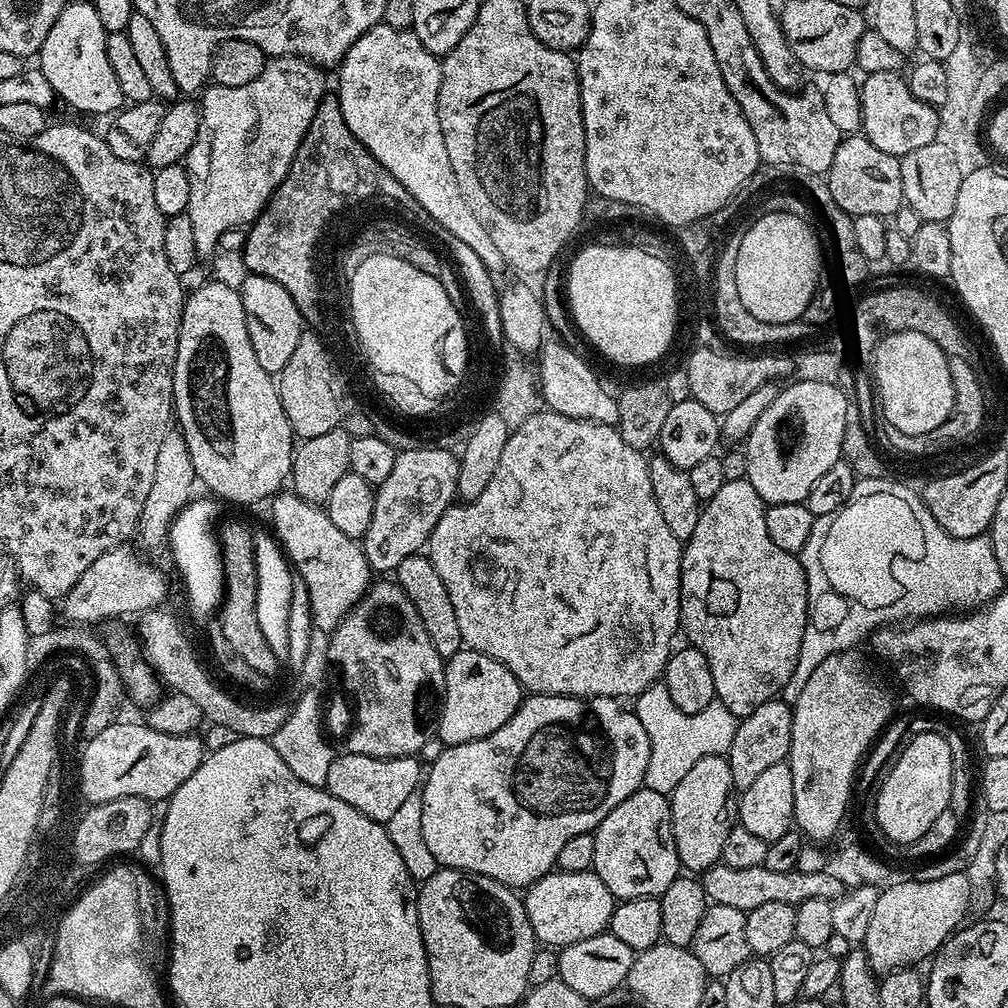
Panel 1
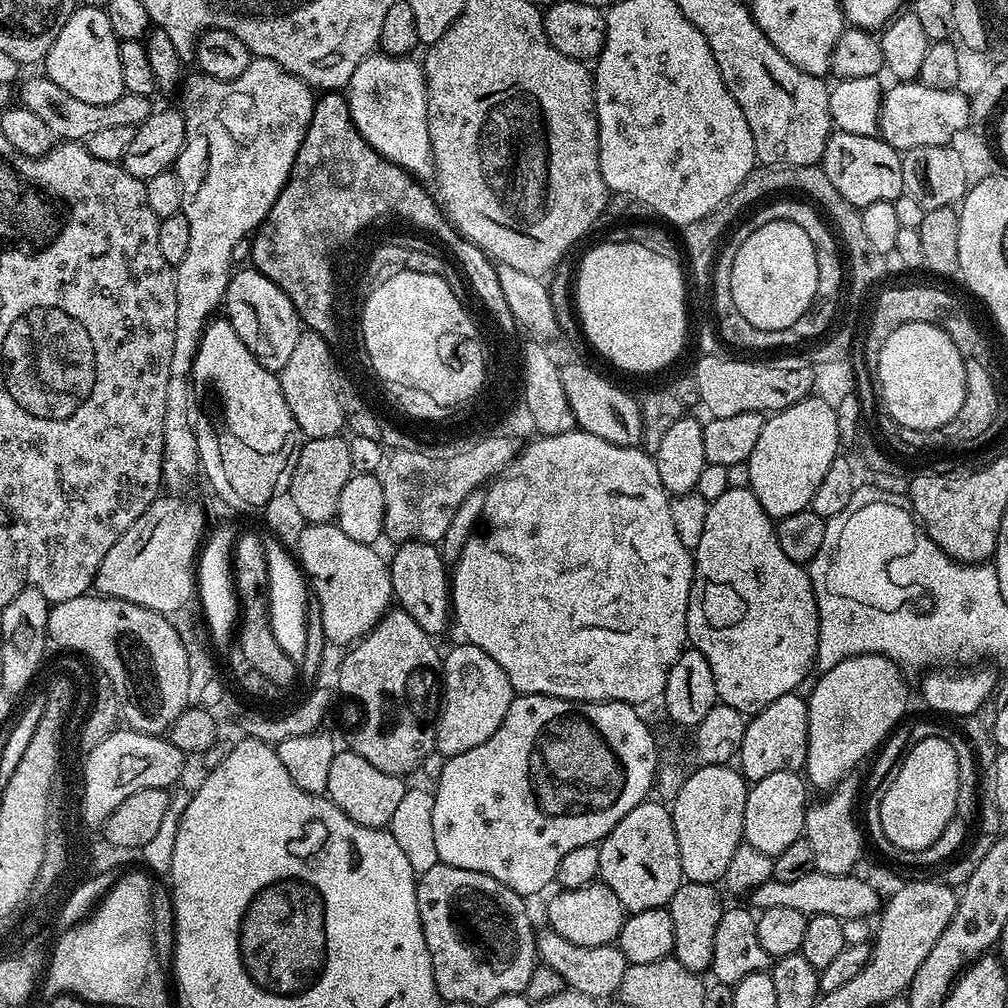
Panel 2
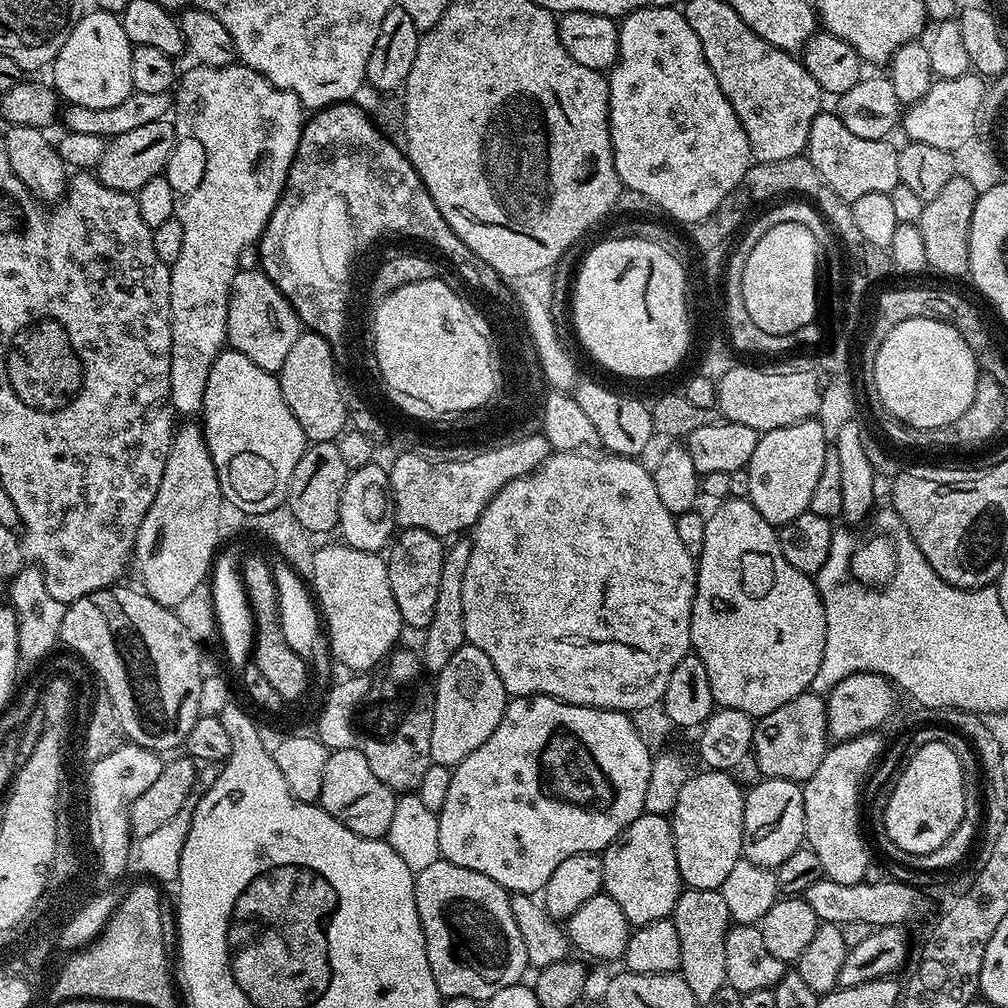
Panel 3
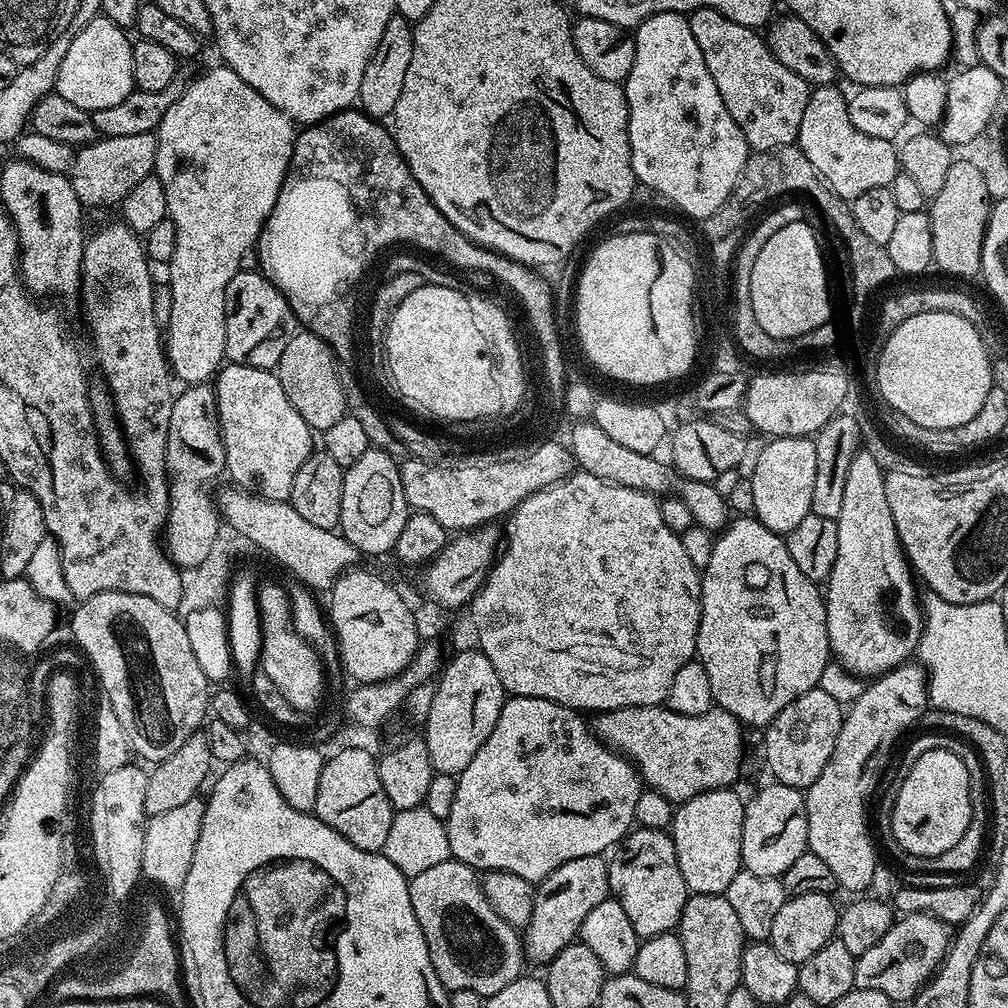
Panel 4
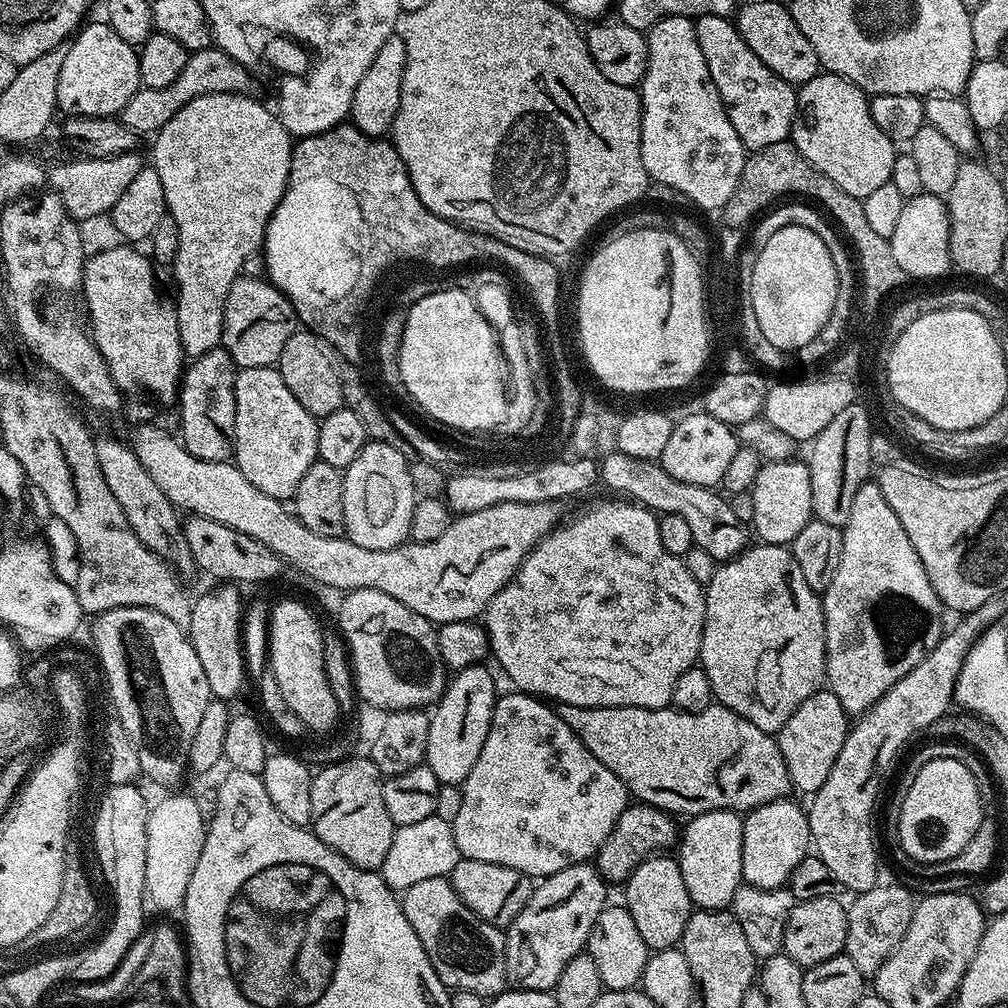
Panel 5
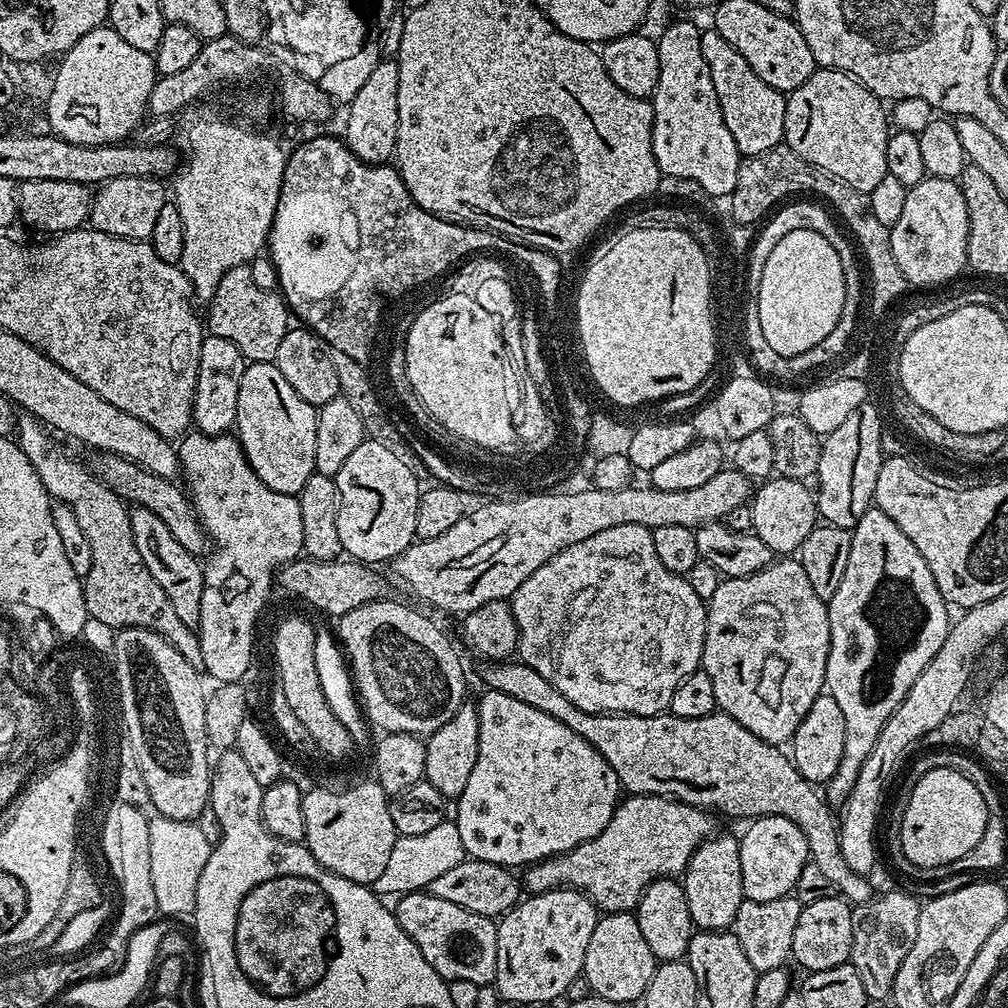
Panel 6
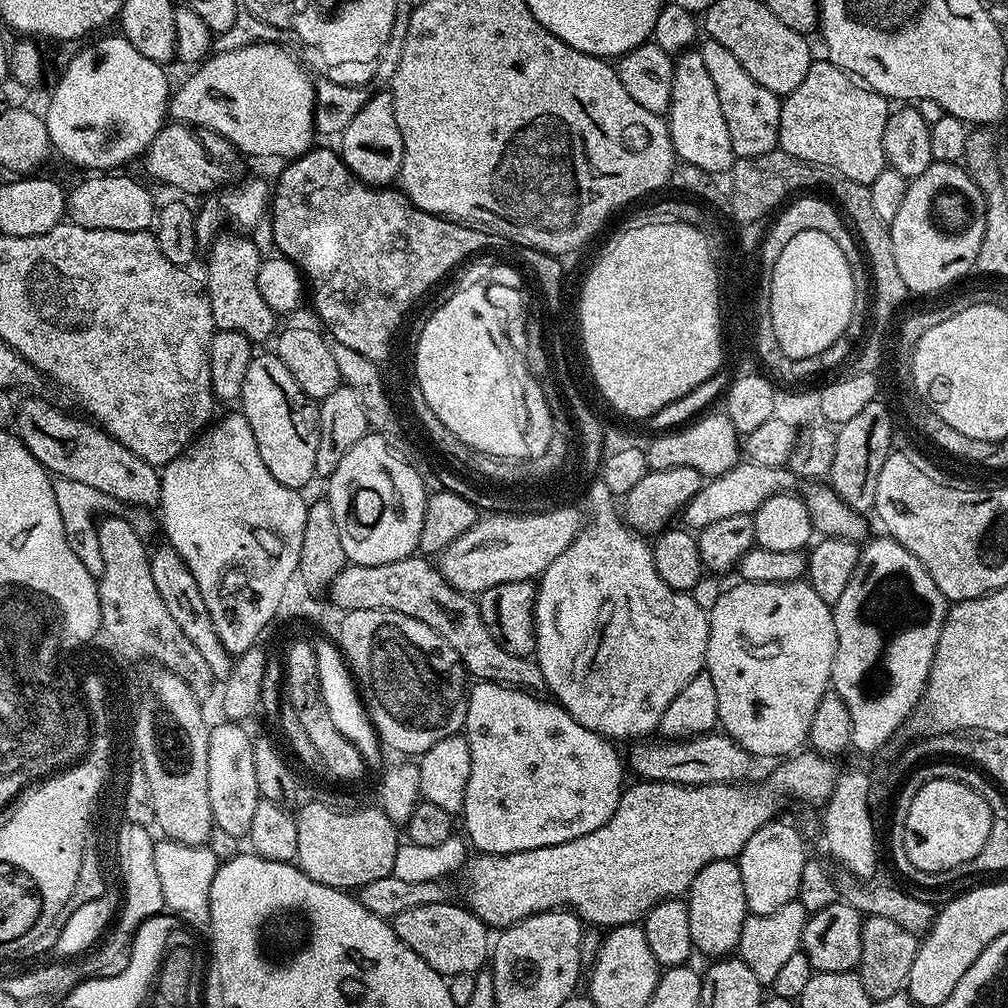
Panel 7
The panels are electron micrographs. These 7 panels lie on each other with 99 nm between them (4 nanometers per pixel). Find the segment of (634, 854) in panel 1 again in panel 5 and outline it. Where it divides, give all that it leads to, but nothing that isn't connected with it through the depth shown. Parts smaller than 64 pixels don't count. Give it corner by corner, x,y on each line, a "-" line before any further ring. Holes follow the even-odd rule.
653,854
646,857
622,884
622,903
630,918
634,918
634,926
638,926
642,942
646,942
652,952
677,947
686,930
686,922
694,911
690,890
686,890
686,882
682,882
679,859
675,855
668,855
672,854

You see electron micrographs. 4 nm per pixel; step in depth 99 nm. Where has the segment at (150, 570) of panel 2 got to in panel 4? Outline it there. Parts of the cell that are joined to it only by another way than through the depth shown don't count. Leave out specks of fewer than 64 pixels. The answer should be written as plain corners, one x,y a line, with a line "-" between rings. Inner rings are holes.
211,383
190,384
183,390
185,392
181,396
179,393
173,399
170,430
166,434
167,475
170,477
170,483
168,485
168,518
162,532
166,551
176,563
176,567
181,570
198,566
210,554
214,538
222,523
214,492
212,496
212,480
218,479
219,476
223,477
226,472
226,450
224,449
224,436
220,432
220,415
215,387

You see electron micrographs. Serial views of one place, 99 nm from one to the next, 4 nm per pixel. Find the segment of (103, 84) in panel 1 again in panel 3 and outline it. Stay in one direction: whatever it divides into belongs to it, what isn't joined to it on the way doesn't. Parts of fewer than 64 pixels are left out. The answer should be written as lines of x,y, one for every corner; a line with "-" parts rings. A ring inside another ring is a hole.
85,11
73,24
62,50
50,65
50,80
68,104
91,108
118,106
118,102
122,102
133,91
130,54
134,45
130,38
126,38
126,30
122,30
117,13
91,11

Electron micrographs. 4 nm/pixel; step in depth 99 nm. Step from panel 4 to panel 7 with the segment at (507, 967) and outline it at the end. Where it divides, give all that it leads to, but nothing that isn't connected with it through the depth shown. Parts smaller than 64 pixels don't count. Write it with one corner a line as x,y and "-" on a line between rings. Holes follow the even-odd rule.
456,902
423,904
402,910
402,914
392,917
390,923
394,934
398,934
398,938
402,938
422,962
445,978
463,972
475,974
489,963
490,929
467,906
459,908

